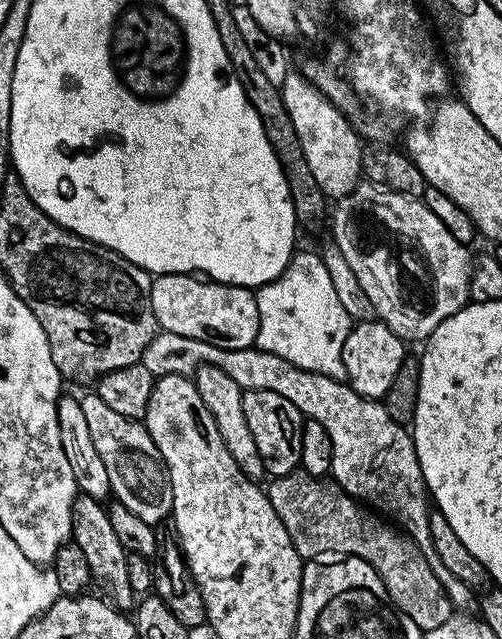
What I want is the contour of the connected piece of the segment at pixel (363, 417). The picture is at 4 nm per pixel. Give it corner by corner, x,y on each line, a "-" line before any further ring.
162,330
156,332
149,346
145,346
141,363
145,370
149,370
157,378
169,374
194,377
200,364
212,364
217,366
217,370
225,370
225,374
229,374
229,378
233,378
239,388
248,392
273,390
273,394
289,398
289,402
293,402
293,406
297,406
299,413
306,419
321,422
321,426
325,426
329,433
329,442
333,442
330,479
354,500
373,506
376,513
382,514
406,532
421,550
421,554
425,554
433,574
437,574
452,605
459,610
466,609
463,607
470,602
473,589
445,570
444,563
433,548
430,537
433,508
429,503
427,484
421,474
412,433
404,425
389,418
383,403
357,394
357,390
353,390
344,381
301,370
293,366
293,362
285,362
285,358
277,358
277,354
263,352
254,346
241,350
225,350
197,338
185,338
185,334

